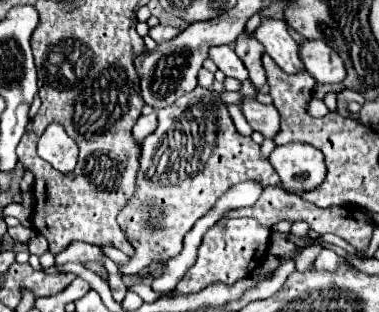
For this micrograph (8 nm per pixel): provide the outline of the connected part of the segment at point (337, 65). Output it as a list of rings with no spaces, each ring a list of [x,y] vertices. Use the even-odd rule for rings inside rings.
[[[321,40],[305,42],[299,46],[301,60],[307,68],[307,72],[317,80],[317,82],[343,82],[345,80],[345,66],[339,54],[327,46]]]

